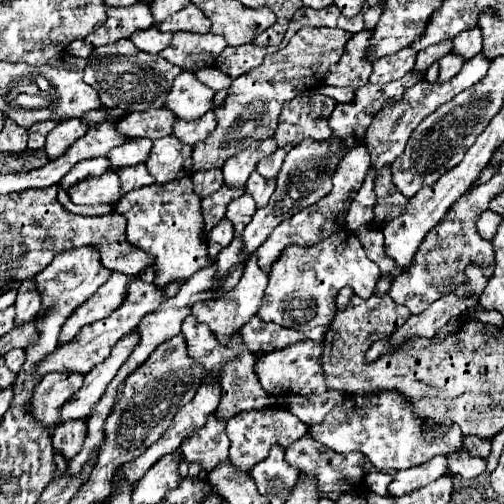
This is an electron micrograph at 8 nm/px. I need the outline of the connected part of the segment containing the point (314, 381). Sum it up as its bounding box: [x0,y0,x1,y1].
[256,341,328,395]

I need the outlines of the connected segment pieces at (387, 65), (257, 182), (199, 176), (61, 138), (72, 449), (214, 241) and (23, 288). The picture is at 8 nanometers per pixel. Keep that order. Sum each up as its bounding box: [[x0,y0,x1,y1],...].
[[370,47,416,83],[246,173,276,207],[192,169,224,197],[46,119,86,159],[52,419,84,459],[208,219,234,261],[16,279,40,323]]

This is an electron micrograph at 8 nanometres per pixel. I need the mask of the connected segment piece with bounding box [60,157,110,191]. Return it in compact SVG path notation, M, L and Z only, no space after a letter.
M94 157L90 161L80 161L74 169L70 169L70 173L66 173L66 177L62 177L60 187L64 191L70 191L78 181L84 181L86 177L96 177L102 175L106 171L110 171L110 161L106 161L106 157Z

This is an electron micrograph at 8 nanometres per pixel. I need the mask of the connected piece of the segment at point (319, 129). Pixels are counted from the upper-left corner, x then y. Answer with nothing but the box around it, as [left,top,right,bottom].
[274,91,336,147]

